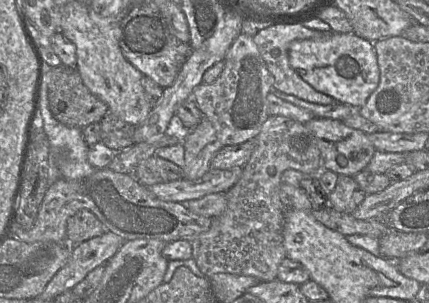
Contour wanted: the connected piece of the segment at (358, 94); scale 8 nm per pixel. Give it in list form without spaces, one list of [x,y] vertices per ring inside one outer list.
[[[350,33],[329,34],[319,39],[294,40],[288,48],[290,66],[315,90],[337,102],[354,108],[362,107],[377,88],[380,80],[374,42]]]

